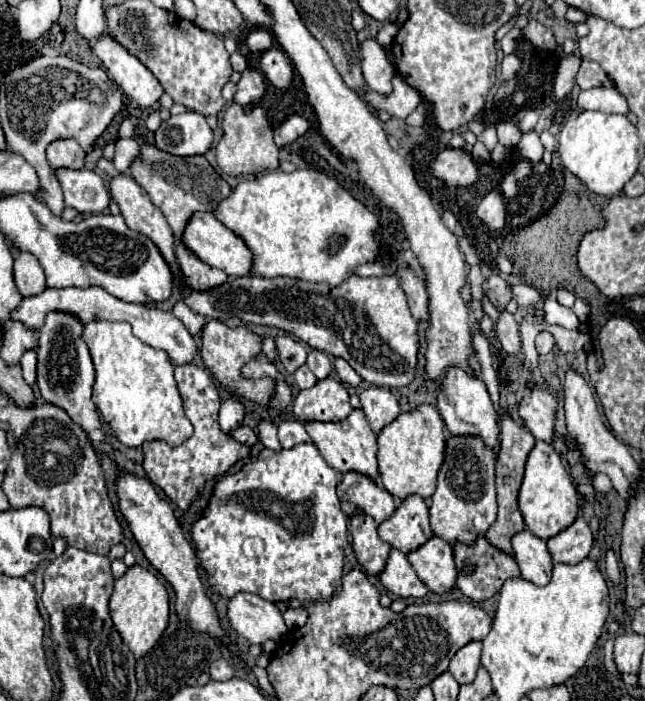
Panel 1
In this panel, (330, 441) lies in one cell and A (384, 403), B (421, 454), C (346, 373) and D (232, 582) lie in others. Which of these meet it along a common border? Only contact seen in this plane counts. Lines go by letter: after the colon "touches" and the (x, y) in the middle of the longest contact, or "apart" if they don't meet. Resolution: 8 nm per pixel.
A: touches (367, 421)
B: touches (376, 456)
C: apart
D: touches (325, 459)

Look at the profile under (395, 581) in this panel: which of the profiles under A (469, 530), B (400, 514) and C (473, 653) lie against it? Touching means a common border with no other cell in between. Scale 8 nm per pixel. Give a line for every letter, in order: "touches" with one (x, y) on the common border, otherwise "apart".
A: apart
B: touches (398, 549)
C: apart

